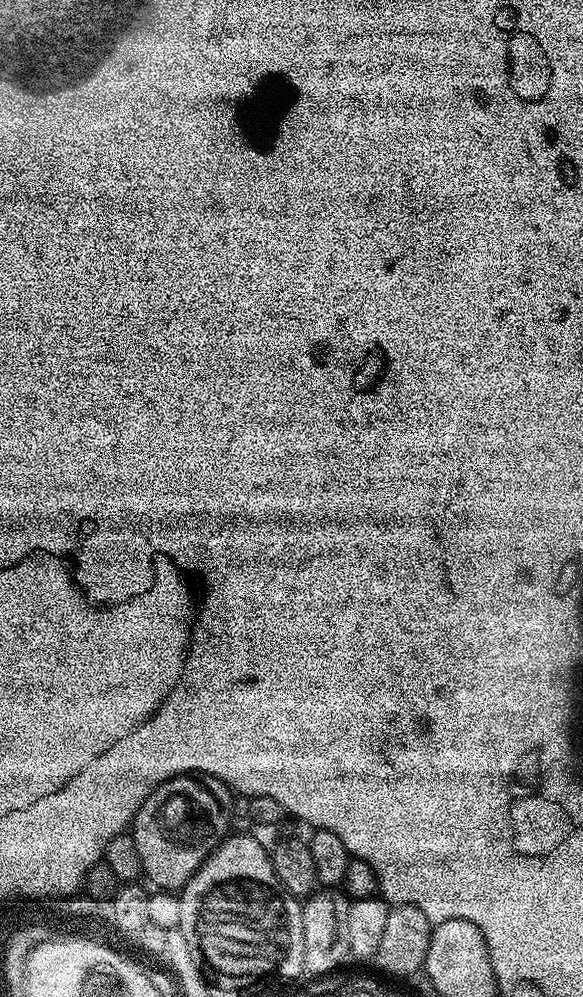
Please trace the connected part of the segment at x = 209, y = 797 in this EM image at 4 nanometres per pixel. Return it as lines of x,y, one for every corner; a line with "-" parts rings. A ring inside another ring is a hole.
176,774
173,775
171,780
165,780
162,786
158,786
153,790
153,792
148,795
146,802
141,804
136,819
132,821
130,825
130,834
134,838
134,846
138,846
138,858
142,858
142,870
144,871
144,876
146,880
150,883
156,884
157,889
160,890
180,890
183,889
184,885
188,883
188,879
194,875
197,870
203,866
205,862
208,861
208,856
216,849
216,845
220,843
221,840
225,839
226,833
229,831
228,820
224,817
224,808
220,805
220,800
207,788
204,784
199,784
199,779
193,778
188,774

